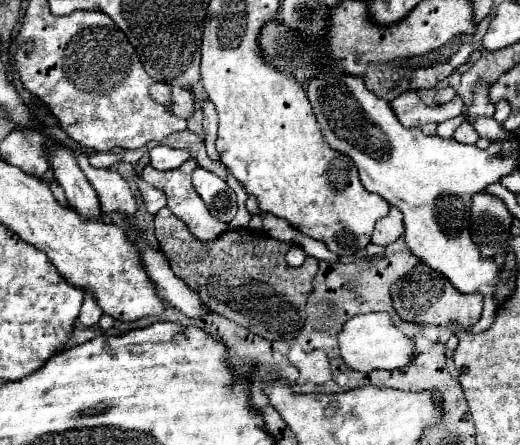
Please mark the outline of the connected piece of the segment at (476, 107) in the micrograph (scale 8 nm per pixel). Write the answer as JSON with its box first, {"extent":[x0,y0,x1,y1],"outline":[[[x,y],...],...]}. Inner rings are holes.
{"extent":[466,84,494,120],"outline":[[[476,84],[476,88],[474,88],[474,102],[468,108],[466,116],[470,120],[476,120],[476,116],[488,116],[488,118],[494,116],[494,104],[488,102],[488,88],[486,86]]]}

